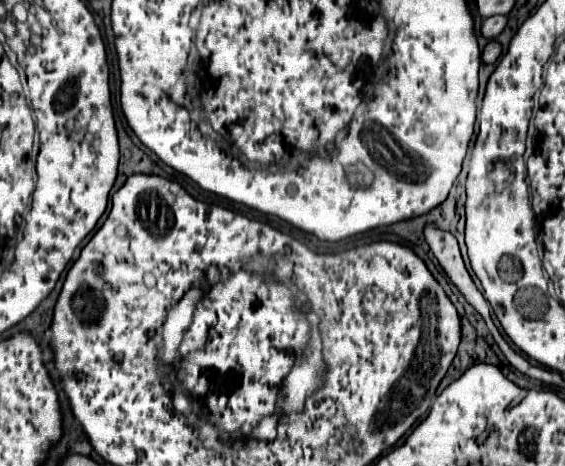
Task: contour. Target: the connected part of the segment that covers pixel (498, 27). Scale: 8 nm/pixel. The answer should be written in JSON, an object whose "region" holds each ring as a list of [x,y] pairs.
{"region":[[[491,16],[491,18],[487,18],[487,20],[483,22],[481,34],[483,34],[485,38],[497,38],[497,36],[503,32],[505,26],[507,26],[507,16]]]}

